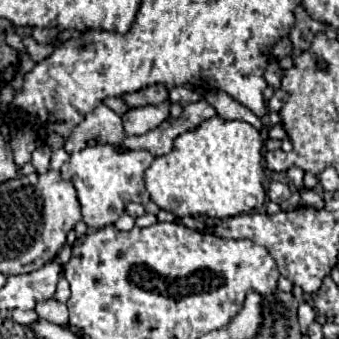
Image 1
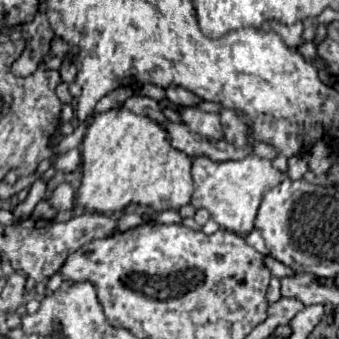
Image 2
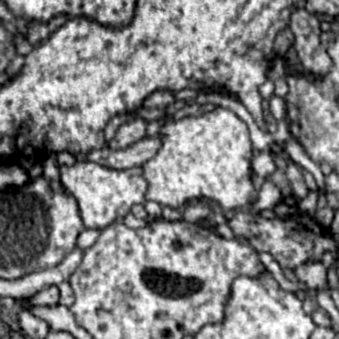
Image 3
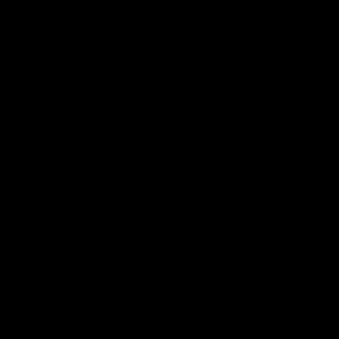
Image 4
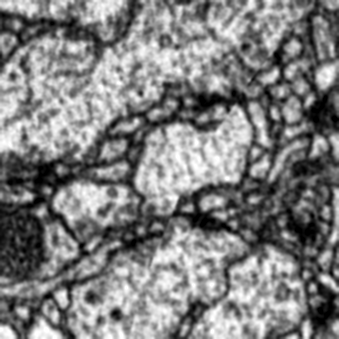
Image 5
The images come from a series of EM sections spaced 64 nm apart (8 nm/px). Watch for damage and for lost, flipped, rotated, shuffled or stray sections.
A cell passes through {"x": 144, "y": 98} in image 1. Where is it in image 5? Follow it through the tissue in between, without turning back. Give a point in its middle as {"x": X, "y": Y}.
{"x": 169, "y": 107}

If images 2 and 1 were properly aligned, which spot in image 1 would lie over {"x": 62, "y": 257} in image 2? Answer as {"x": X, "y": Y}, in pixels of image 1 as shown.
{"x": 274, "y": 254}

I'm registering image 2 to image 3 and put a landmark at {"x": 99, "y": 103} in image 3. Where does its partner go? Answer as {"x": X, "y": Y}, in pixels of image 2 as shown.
{"x": 241, "y": 101}

